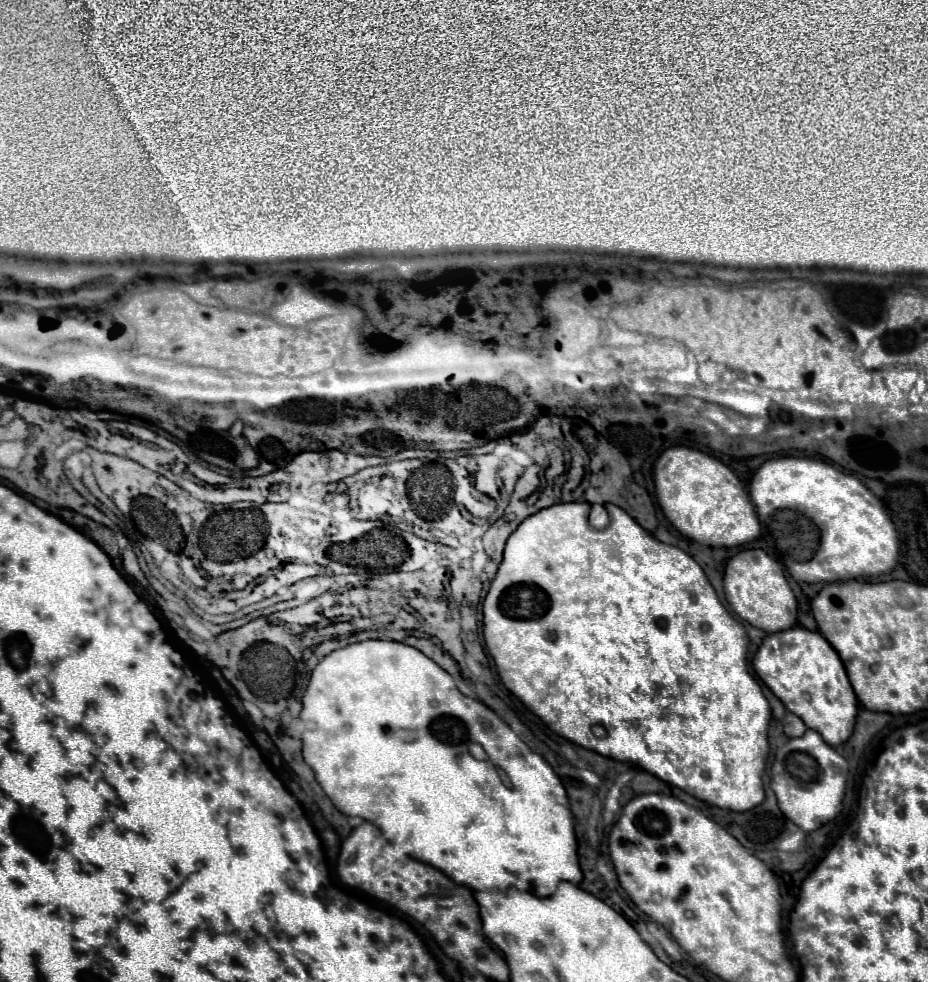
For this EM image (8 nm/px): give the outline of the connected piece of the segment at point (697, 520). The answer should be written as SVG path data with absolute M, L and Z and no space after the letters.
M668 448L654 466L658 504L672 526L686 538L712 546L736 548L760 536L754 504L735 472L720 460L692 448Z

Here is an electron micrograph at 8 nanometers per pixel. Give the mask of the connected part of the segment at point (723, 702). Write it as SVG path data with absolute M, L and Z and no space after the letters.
M570 502L544 508L528 516L508 538L504 548L504 560L498 568L496 578L484 598L484 642L490 656L496 662L500 680L504 686L520 698L520 702L534 712L550 730L562 738L594 750L606 758L618 762L632 762L656 778L678 786L680 790L692 794L694 798L734 810L746 812L756 808L764 800L762 774L768 756L768 724L770 724L770 706L764 698L760 686L746 670L746 632L740 622L736 622L728 610L720 604L712 584L708 582L704 570L696 564L692 556L684 550L662 544L652 534L648 534L632 516L628 516L618 506L608 506L612 522L604 530L594 530L588 524L588 502Z

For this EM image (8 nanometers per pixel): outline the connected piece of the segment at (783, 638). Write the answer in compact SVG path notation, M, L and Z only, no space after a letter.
M794 626L790 630L768 634L764 638L762 646L758 648L758 652L754 654L752 664L754 664L758 678L782 700L782 704L792 714L800 716L808 728L820 732L820 736L824 738L826 744L838 746L852 736L856 714L858 714L858 700L856 700L856 694L852 690L852 684L846 676L846 670L844 670L844 664L842 664L838 652L828 644L828 640L824 640L824 636L820 632L810 632L802 626Z

